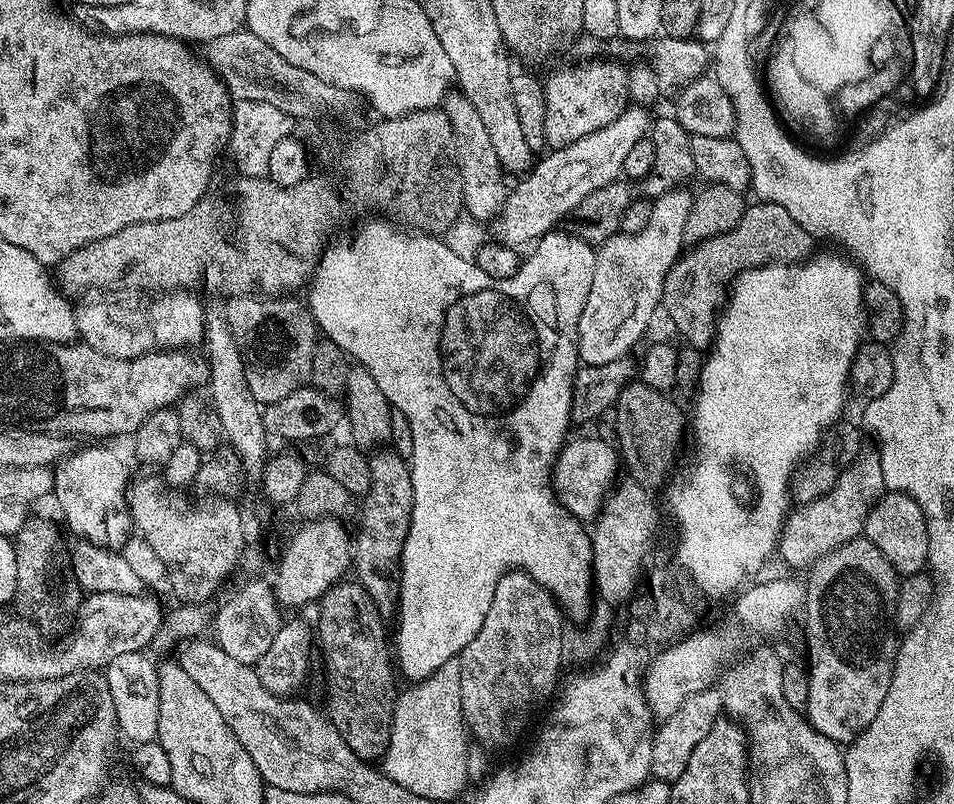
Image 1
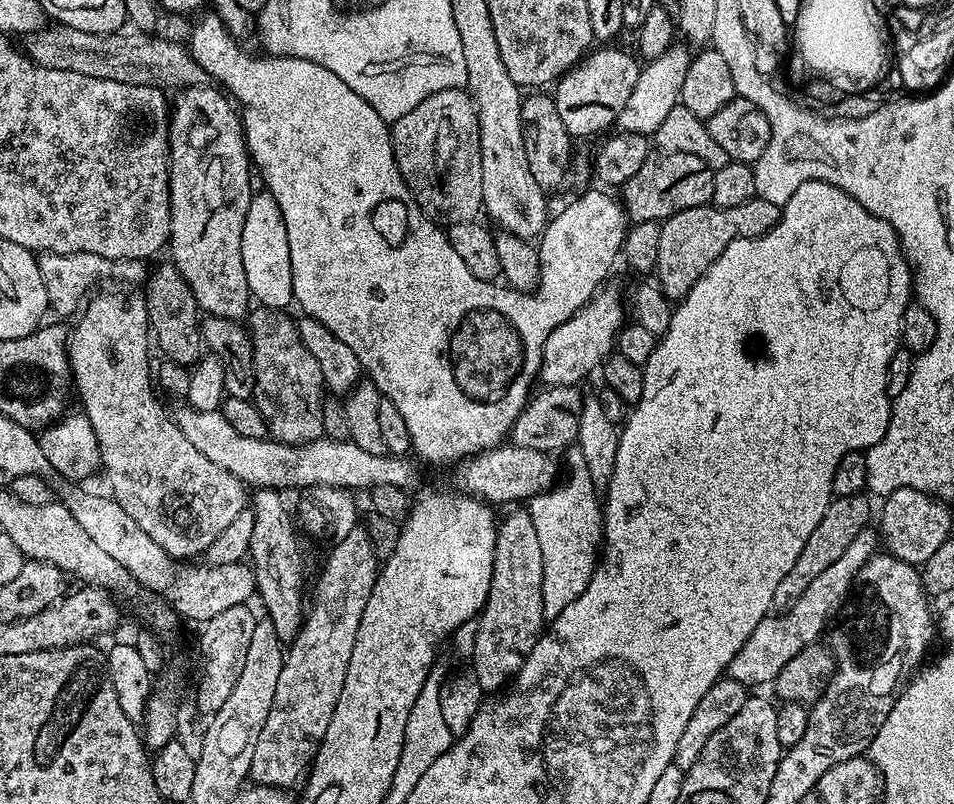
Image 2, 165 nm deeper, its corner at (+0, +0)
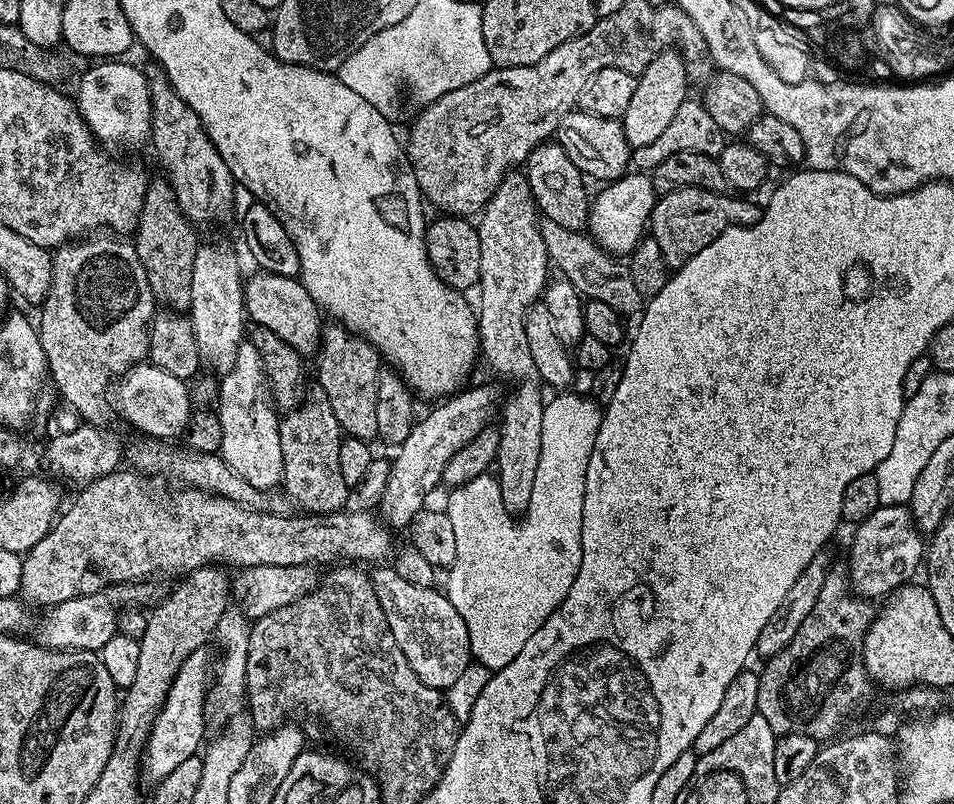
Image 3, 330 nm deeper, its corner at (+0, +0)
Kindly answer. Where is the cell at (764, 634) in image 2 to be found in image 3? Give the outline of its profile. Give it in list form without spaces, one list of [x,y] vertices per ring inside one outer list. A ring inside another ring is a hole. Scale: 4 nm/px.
[[[885,504],[870,518],[855,525],[856,537],[852,540],[852,557],[846,560],[848,578],[852,591],[858,596],[887,597],[903,584],[909,583],[916,571],[921,571],[926,556],[925,537],[916,528],[911,507],[899,504]]]

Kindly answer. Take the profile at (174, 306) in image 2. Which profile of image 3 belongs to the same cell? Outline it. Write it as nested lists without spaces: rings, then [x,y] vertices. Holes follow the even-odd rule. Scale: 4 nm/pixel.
[[[149,179],[146,198],[136,223],[134,243],[142,270],[146,270],[146,282],[150,282],[153,297],[159,303],[161,300],[165,309],[184,314],[190,306],[190,277],[194,274],[194,254],[198,247],[197,229],[178,206],[167,179],[159,179]]]

